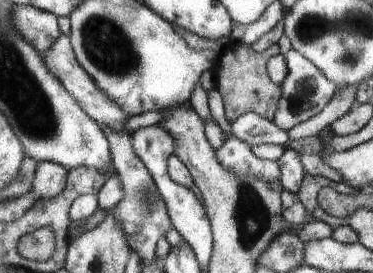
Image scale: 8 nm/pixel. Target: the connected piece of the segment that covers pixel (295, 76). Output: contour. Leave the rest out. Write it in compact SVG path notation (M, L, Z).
M290 49L284 57L288 71L285 80L280 84L283 94L280 98L279 110L275 113L275 118L272 121L275 126L288 132L299 122L305 122L321 112L339 87L331 82L308 58L305 58L305 55L297 52L297 49Z

